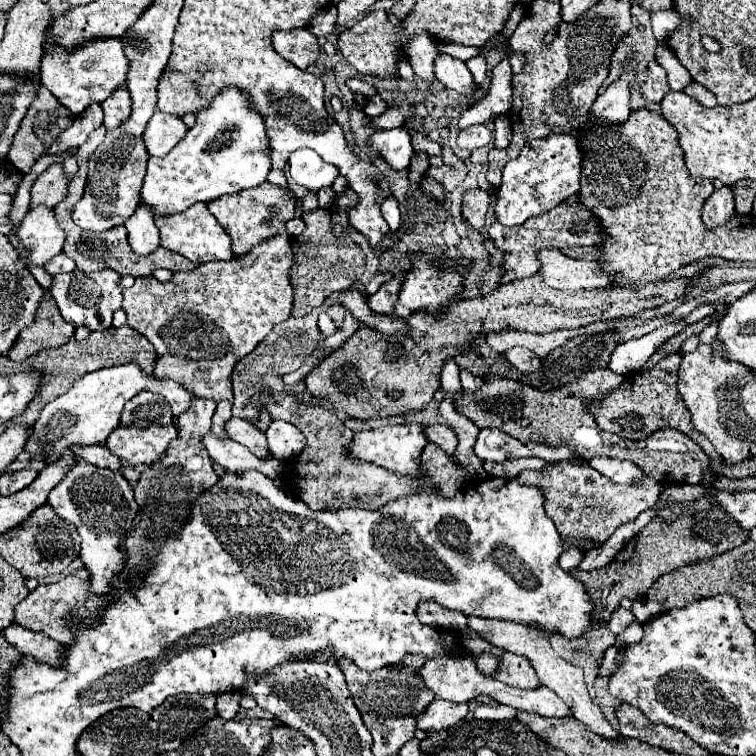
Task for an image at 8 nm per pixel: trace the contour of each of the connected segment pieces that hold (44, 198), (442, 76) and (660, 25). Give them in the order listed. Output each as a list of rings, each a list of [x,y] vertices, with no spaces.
[[[52,164],[52,166],[48,166],[40,176],[38,176],[38,180],[34,182],[34,186],[32,186],[32,204],[30,204],[30,208],[34,206],[34,204],[46,204],[48,208],[54,208],[58,202],[62,202],[62,198],[66,198],[66,194],[68,194],[68,176],[66,176],[66,172],[62,170],[62,164]]]
[[[438,54],[434,60],[434,74],[446,88],[452,88],[464,96],[476,92],[474,78],[462,60],[456,60],[448,54]]]
[[[670,8],[670,10],[664,10],[664,12],[652,12],[650,18],[652,18],[652,30],[654,30],[654,36],[656,36],[658,44],[666,46],[668,34],[672,34],[672,30],[676,30],[680,14],[676,14]]]

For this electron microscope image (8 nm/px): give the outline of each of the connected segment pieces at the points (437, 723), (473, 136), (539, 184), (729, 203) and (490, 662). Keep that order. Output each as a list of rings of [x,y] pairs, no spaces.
[[[436,698],[428,710],[418,718],[418,728],[422,730],[442,730],[460,722],[468,714],[468,704],[448,702]]]
[[[476,124],[460,130],[458,146],[466,150],[476,150],[480,146],[486,146],[490,140],[492,140],[492,132],[484,124]]]
[[[548,134],[548,138],[526,142],[520,156],[502,170],[502,184],[494,202],[496,220],[504,226],[520,226],[528,218],[546,214],[580,190],[580,172],[582,152],[576,134]]]
[[[722,186],[710,194],[710,198],[704,204],[702,220],[706,228],[716,228],[720,224],[726,224],[728,218],[734,214],[734,194],[732,186]]]
[[[492,654],[476,656],[476,664],[478,664],[480,672],[482,674],[488,674],[488,676],[492,676],[492,670],[496,670],[496,658]]]

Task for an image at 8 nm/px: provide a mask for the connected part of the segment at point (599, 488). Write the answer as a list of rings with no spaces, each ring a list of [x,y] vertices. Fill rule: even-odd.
[[[556,462],[548,464],[540,472],[524,470],[518,474],[518,478],[524,484],[534,484],[544,490],[546,514],[554,522],[566,546],[576,546],[584,540],[592,540],[592,548],[598,548],[618,526],[634,522],[646,508],[650,508],[658,500],[658,494],[662,492],[662,486],[648,476],[634,484],[614,484],[612,480],[590,468],[586,462]]]

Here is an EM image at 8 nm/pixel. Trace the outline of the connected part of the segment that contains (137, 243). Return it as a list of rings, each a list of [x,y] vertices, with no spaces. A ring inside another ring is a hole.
[[[138,206],[124,226],[128,230],[128,244],[136,254],[148,256],[160,246],[158,230],[154,226],[154,214],[150,210],[144,210],[144,206]]]

